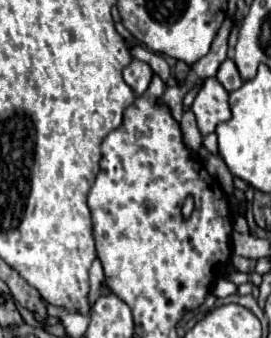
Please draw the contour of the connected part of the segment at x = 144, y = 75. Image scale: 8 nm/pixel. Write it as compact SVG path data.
M132 59L132 63L124 69L124 81L132 87L134 93L144 93L152 81L154 73L150 69L148 63L144 61L138 61L138 59Z

